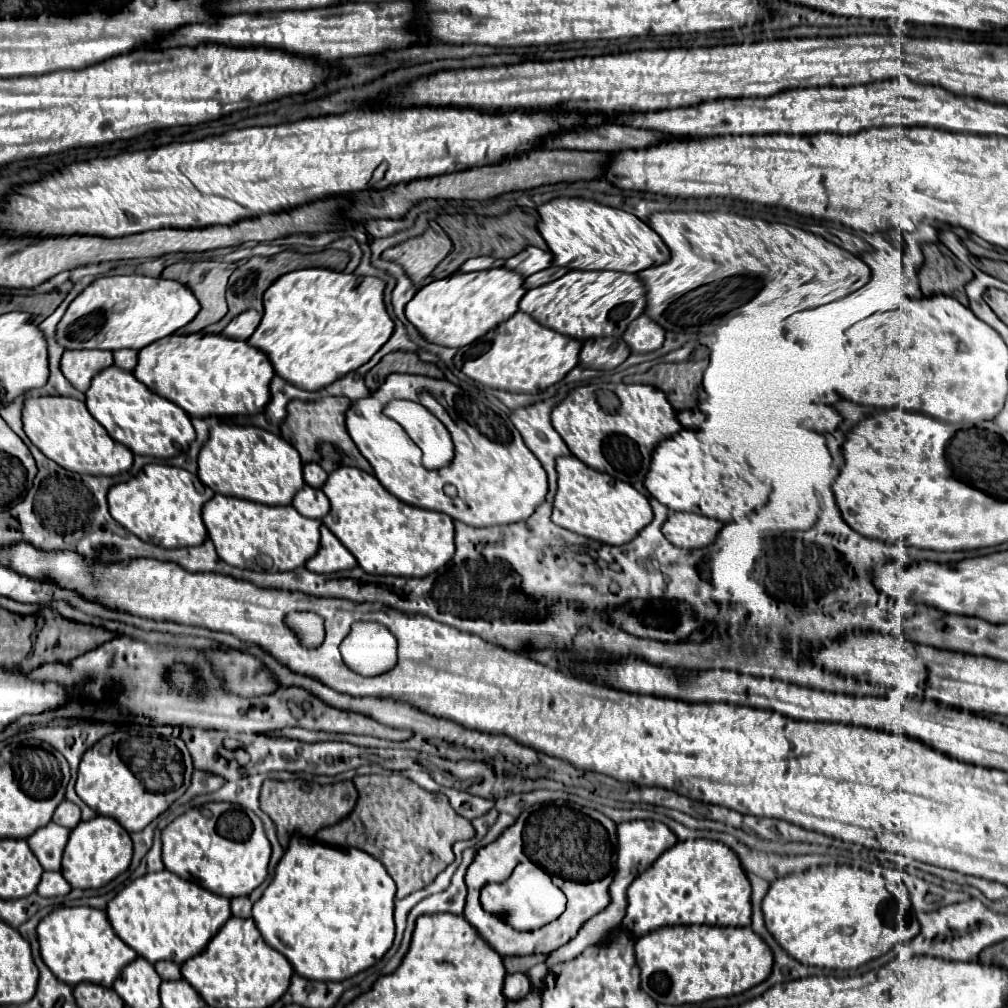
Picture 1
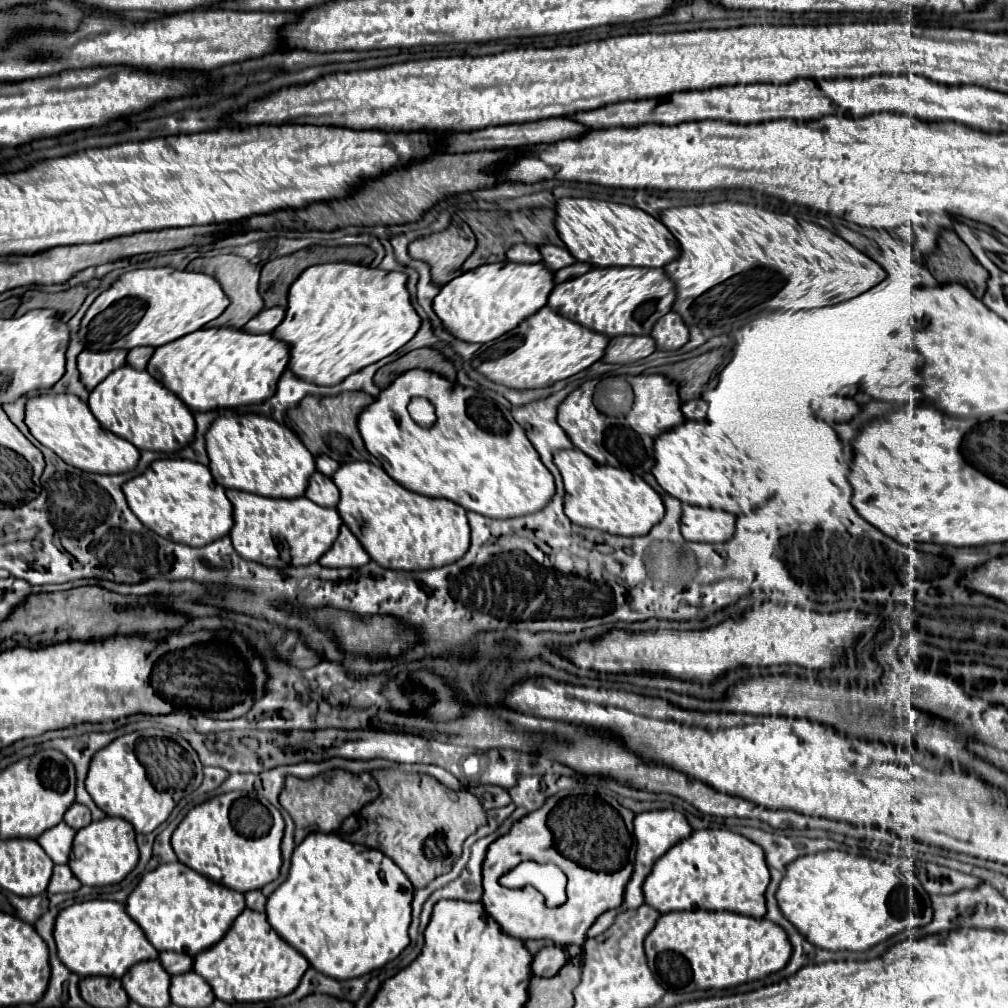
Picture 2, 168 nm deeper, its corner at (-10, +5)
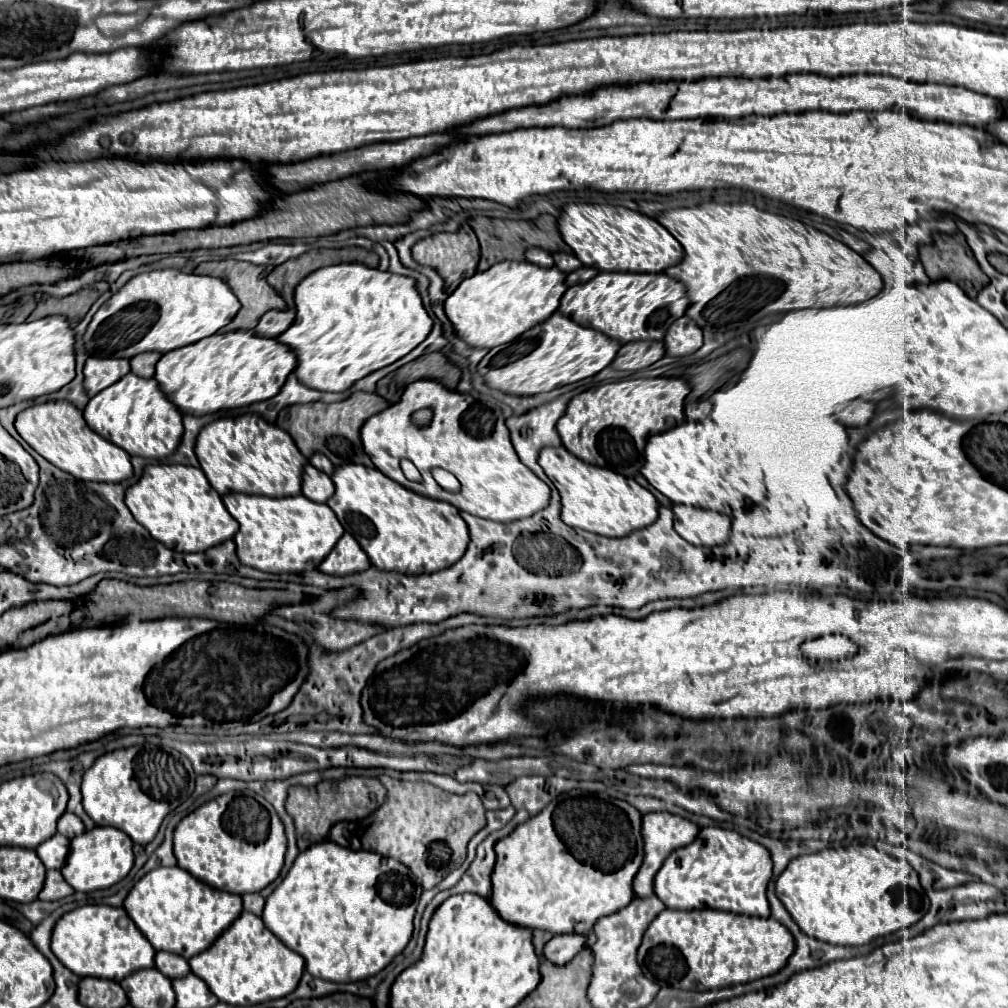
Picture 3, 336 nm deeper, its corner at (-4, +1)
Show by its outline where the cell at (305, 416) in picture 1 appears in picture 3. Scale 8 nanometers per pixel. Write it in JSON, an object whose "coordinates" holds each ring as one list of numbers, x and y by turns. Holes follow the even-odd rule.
{"coordinates":[[355,392,351,398,345,402,335,402,335,404,321,404,321,402,311,402,311,404,299,404,299,406,289,406,279,412,277,416,277,426,287,430,297,448,303,452,305,458,311,458,315,452,325,454,333,466,349,464,349,462,359,462,365,466,373,466,369,456,361,450,361,438,359,438,359,428,361,424,375,412,381,412,389,404,381,396,365,394,365,392]]}

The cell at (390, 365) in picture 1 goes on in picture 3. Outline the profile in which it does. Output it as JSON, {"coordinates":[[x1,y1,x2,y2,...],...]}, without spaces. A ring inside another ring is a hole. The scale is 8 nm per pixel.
{"coordinates":[[441,352,423,354,417,360,399,368,399,392,405,388,409,380,419,380,419,378,431,378,441,382,445,388,455,390,455,386,459,384,459,376,461,370,455,364,451,364]]}

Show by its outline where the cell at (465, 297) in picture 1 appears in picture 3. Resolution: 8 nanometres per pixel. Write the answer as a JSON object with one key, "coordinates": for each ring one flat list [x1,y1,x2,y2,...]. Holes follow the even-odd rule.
{"coordinates":[[499,262,485,272,465,278,453,294,447,296,443,310,463,342,475,348,493,348,515,340,551,316,565,290,565,274,555,266,541,268,529,262]]}

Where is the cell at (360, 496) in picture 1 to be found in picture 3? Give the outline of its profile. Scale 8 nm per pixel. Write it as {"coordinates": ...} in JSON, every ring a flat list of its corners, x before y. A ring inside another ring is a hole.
{"coordinates":[[363,464,337,466,331,480,335,484,335,494,327,502,329,508,337,514,345,532,349,532,361,544,371,564,377,566,379,570,401,572,401,574,431,574,431,572,449,568,465,554,465,548,469,544,469,530,455,506,447,502,423,498,403,488,401,484,393,482,377,468,367,468]]}

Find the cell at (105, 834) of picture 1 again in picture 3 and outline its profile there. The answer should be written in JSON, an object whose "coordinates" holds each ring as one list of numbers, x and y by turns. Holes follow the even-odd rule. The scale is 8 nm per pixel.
{"coordinates":[[95,826,93,830,83,832,71,840,71,852,65,866,61,868,63,878,79,892,93,892,109,888,121,882,133,868,133,842,131,838,113,826]]}

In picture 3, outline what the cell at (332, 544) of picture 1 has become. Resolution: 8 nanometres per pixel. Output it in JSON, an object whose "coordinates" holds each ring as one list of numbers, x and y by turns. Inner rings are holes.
{"coordinates":[[345,532,341,540,335,544,335,548,329,552,329,556,319,564,319,570,333,576,347,576,347,574,363,572,369,566,371,564,367,560,367,554,359,548,353,536]]}

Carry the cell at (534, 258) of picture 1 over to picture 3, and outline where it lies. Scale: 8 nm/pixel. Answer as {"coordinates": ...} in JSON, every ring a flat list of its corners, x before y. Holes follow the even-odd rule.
{"coordinates":[[555,252,553,254,553,260,555,260,555,266,561,272,565,272,565,274,569,274,569,272,573,272,573,270,577,270,577,268,583,266,573,254,565,254,565,252]]}

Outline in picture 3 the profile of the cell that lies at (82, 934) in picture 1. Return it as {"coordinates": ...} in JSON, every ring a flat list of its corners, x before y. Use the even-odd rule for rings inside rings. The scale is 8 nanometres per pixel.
{"coordinates":[[87,904,63,914,53,928,51,950,59,962,77,976,95,976,115,982,123,980,135,970,151,968,155,958,155,950,151,948,149,940,135,928,125,910,105,904]]}

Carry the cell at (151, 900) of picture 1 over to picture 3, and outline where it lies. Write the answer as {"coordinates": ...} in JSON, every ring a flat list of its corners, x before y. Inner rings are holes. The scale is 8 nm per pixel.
{"coordinates":[[159,866,145,874,127,894,123,908,153,948,173,952,185,960,207,950,241,914,241,896,215,890,179,868]]}

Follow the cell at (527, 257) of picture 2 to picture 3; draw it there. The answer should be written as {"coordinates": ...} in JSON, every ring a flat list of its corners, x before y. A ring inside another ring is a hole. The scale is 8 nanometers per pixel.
{"coordinates":[[529,248,525,252,525,260,531,262,531,264,537,264,537,266,545,266,545,268,551,268,553,266,553,260,551,260,551,254,541,250,541,248]]}

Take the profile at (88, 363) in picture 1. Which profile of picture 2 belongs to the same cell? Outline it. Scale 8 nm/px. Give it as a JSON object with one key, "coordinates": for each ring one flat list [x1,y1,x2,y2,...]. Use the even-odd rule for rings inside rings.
{"coordinates":[[83,350,77,358,81,382,87,386,87,390,93,390,113,370,117,370,125,364,125,356,127,356,125,350,121,350,121,352,89,352,89,350]]}

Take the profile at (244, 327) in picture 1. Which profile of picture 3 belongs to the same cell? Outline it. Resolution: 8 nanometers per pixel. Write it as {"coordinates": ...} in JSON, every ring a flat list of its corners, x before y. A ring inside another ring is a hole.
{"coordinates":[[269,310,261,316,255,332,265,338,277,338,291,326,291,320,295,320,295,310]]}

